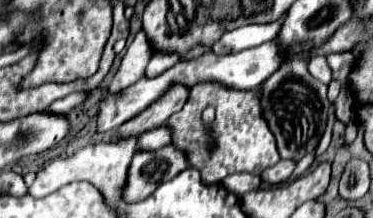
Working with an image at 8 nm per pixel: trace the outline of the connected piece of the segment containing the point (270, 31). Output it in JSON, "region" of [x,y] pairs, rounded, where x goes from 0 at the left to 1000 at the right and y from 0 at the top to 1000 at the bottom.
{"region":[[[743,96],[635,124],[635,133],[603,151],[603,161],[571,206],[571,243],[576,243],[576,252],[614,252],[614,243],[635,243],[635,234],[651,234],[651,225],[689,216],[689,206],[700,206],[700,197],[732,188],[743,142],[748,142]]]}

